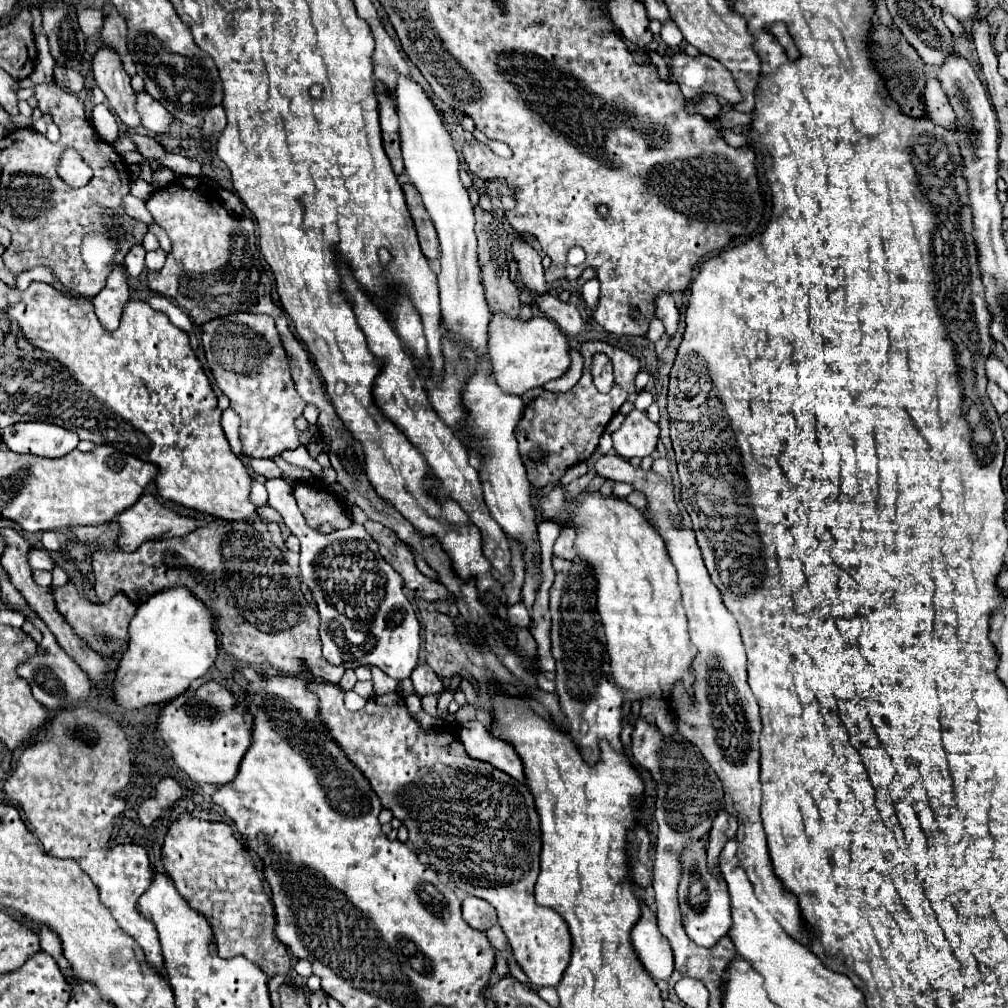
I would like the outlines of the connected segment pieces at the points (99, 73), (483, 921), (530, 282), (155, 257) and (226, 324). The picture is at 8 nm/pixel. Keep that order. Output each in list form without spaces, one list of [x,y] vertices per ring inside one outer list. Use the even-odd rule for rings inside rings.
[[[99,46],[93,56],[91,70],[97,86],[105,92],[115,114],[129,126],[139,126],[139,114],[135,112],[135,92],[131,88],[131,78],[123,70],[119,54],[109,46]]]
[[[467,896],[463,900],[463,918],[471,928],[481,932],[489,930],[497,922],[497,914],[493,906],[475,896]]]
[[[513,242],[513,256],[519,262],[523,284],[533,292],[533,296],[543,298],[547,294],[547,282],[541,266],[541,254],[527,242]]]
[[[161,248],[146,252],[145,266],[153,272],[160,270],[165,263],[166,257],[167,254]]]
[[[265,314],[215,318],[203,326],[201,342],[219,390],[231,400],[231,408],[241,418],[239,438],[243,452],[255,458],[273,458],[281,450],[295,450],[301,436],[295,420],[303,416],[305,400],[295,390],[291,360],[281,344],[273,318]]]

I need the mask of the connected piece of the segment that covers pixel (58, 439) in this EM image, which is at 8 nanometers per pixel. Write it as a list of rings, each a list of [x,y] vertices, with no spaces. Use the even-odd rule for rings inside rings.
[[[19,422],[1,430],[9,450],[19,454],[35,454],[43,458],[61,458],[75,450],[79,436],[55,424]]]

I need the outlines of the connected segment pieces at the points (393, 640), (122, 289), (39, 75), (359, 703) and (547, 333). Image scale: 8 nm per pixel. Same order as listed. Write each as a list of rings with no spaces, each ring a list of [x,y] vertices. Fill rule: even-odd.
[[[281,478],[265,480],[265,488],[269,492],[269,506],[279,510],[287,528],[301,540],[301,564],[299,564],[301,582],[307,584],[319,608],[319,616],[321,616],[319,634],[323,642],[325,660],[333,666],[343,666],[343,668],[357,668],[363,664],[373,664],[395,680],[409,678],[409,674],[417,666],[421,626],[409,598],[403,592],[401,576],[393,570],[393,566],[389,566],[385,558],[381,558],[379,546],[377,550],[335,550],[329,544],[329,538],[327,538],[329,534],[319,534],[315,530],[309,530],[305,526],[305,520],[299,520],[299,508],[293,498],[293,488],[285,480]]]
[[[119,264],[111,270],[105,288],[93,298],[95,314],[107,330],[115,330],[119,326],[121,312],[127,300],[129,300],[127,270],[123,264]]]
[[[39,34],[35,38],[37,44],[37,66],[33,70],[33,74],[29,76],[33,80],[33,84],[41,84],[41,82],[49,82],[53,80],[53,56],[49,52],[49,42],[45,34]]]
[[[347,690],[345,692],[345,706],[349,708],[349,710],[361,710],[363,706],[365,706],[365,698],[363,696],[359,696],[355,690]]]
[[[491,312],[487,354],[491,362],[491,376],[507,394],[525,394],[529,388],[541,386],[569,368],[569,344],[563,332],[549,318],[509,318],[501,312]]]

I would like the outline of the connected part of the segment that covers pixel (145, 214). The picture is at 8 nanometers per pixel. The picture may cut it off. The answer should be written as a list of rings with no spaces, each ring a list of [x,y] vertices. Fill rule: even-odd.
[[[127,194],[127,198],[123,196],[123,208],[125,208],[125,212],[127,212],[131,218],[135,218],[135,220],[141,220],[141,222],[145,222],[145,224],[151,224],[151,222],[153,222],[149,210],[145,208],[145,202],[141,202],[139,198],[135,198],[135,196],[131,196],[131,194]]]

